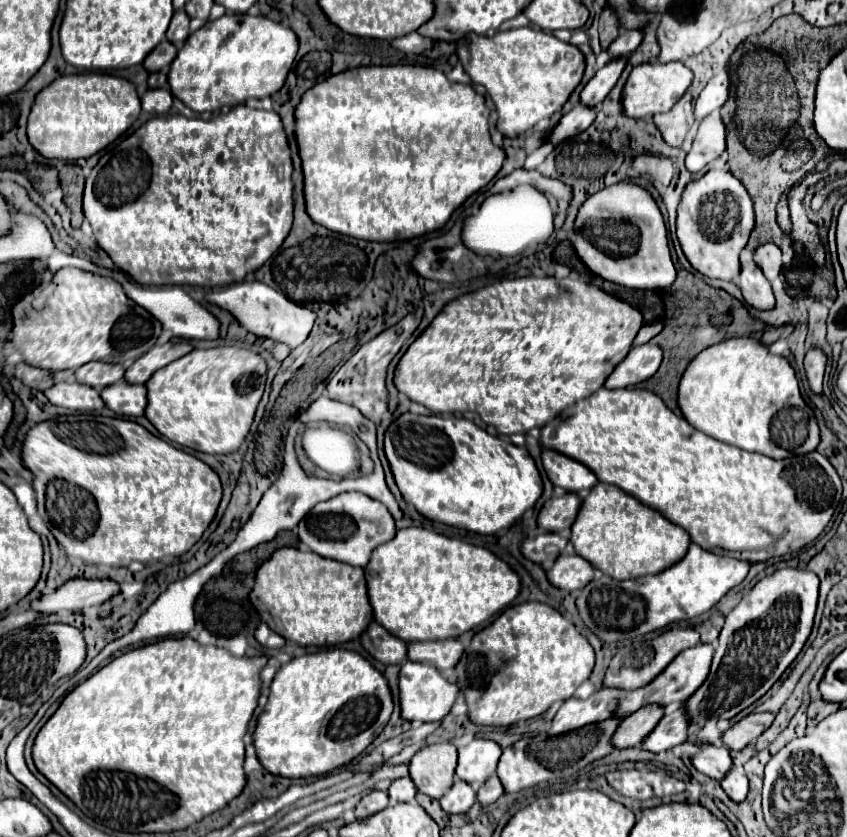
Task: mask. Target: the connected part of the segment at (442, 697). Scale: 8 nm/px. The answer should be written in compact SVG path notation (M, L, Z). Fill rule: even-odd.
M406 661L402 663L400 675L398 675L398 703L400 703L400 717L406 721L440 721L452 707L458 689L454 683L448 683L432 665Z

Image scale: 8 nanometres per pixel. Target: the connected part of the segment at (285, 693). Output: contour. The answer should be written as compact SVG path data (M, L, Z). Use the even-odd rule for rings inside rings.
M322 649L294 657L270 683L268 703L252 733L258 761L280 777L300 779L326 775L358 757L382 731L392 713L386 679L356 651Z

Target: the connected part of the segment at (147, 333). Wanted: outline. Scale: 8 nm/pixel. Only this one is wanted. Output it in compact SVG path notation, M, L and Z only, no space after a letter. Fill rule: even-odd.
M76 267L60 269L50 283L38 285L20 301L16 301L10 313L12 313L12 333L8 341L20 351L24 363L50 371L76 369L88 361L108 361L108 363L122 363L126 359L136 361L136 357L142 357L148 349L156 345L156 337L162 333L162 325L146 309L130 301L124 295L122 285L118 285L118 281L92 275Z

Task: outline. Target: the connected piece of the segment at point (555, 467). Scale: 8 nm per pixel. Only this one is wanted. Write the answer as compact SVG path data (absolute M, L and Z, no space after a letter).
M542 451L542 465L552 485L562 487L568 493L586 493L596 483L596 475L590 469L562 453Z

